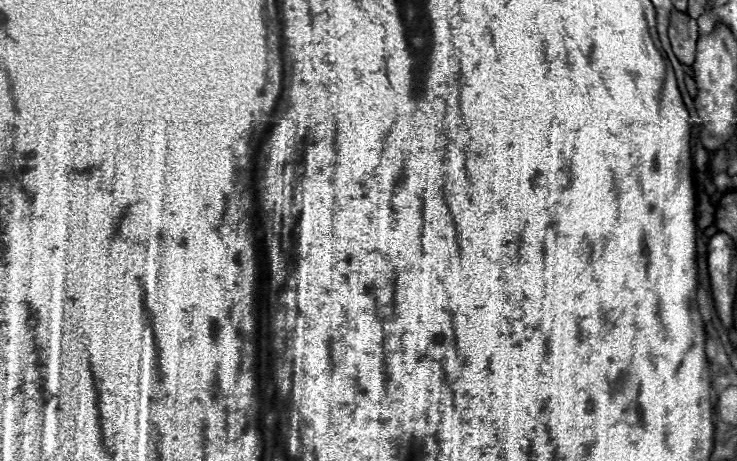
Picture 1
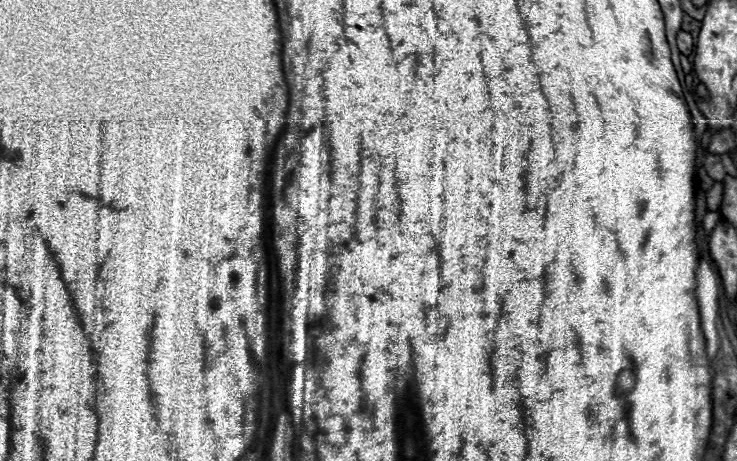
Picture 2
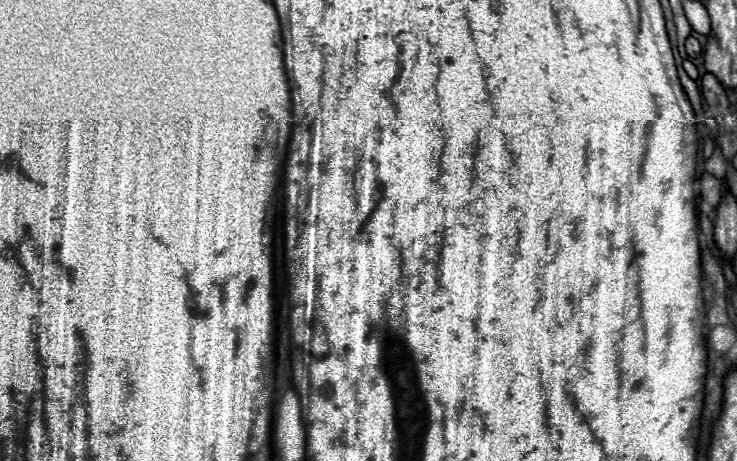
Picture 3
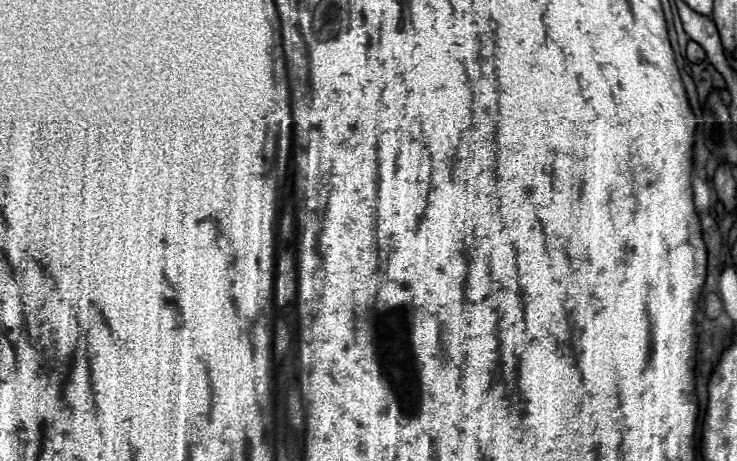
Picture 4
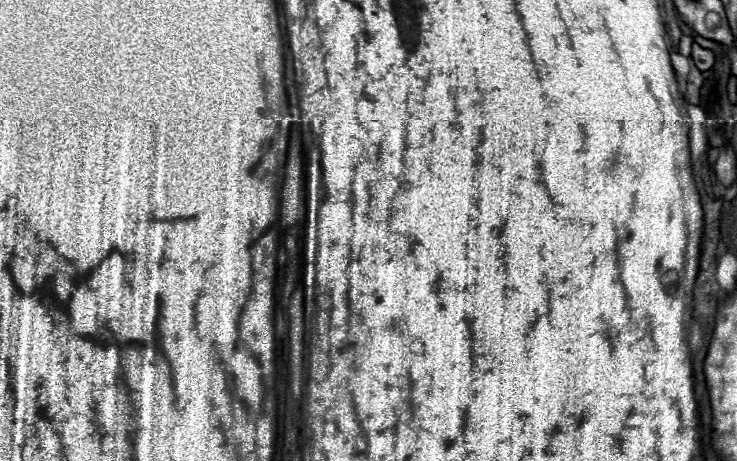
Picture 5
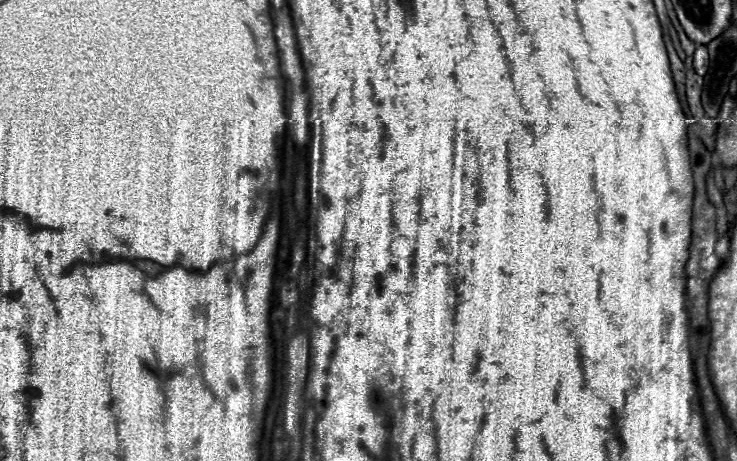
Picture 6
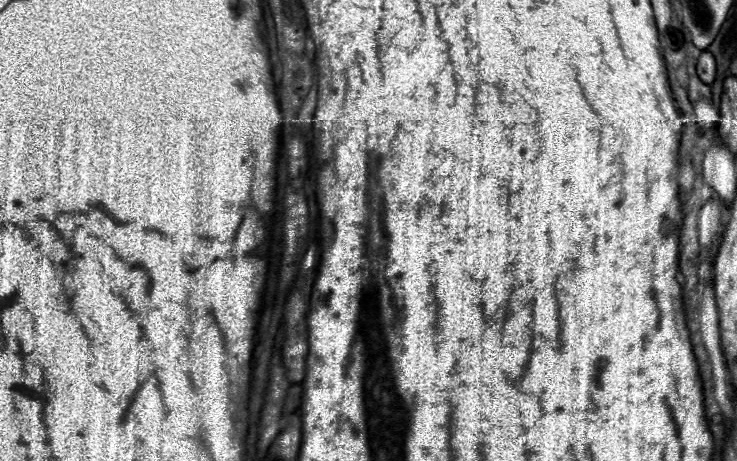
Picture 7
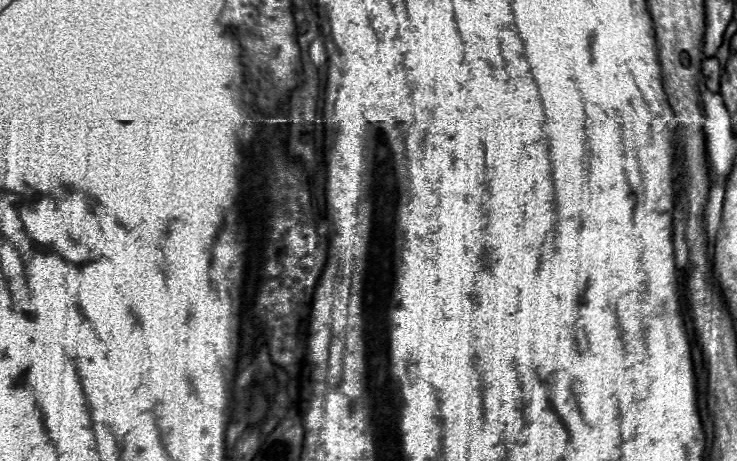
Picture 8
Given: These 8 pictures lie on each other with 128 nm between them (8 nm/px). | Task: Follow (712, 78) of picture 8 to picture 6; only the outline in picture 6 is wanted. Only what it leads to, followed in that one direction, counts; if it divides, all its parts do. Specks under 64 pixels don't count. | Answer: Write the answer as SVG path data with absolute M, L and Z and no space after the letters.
M698 46L696 48L696 54L694 54L694 70L696 70L696 74L706 76L706 72L708 72L708 50L706 50L706 46Z

